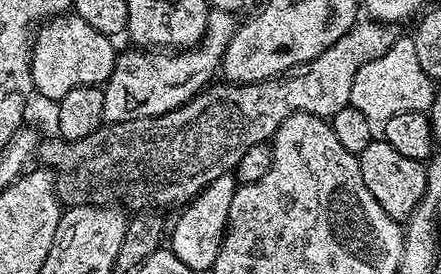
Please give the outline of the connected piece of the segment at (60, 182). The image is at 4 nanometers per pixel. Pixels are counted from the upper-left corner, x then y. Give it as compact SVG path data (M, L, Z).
M358 20L356 24L352 26L350 30L346 32L343 36L339 36L339 40L335 40L335 44L331 44L331 48L327 48L327 52L323 52L318 56L315 60L311 60L310 62L304 62L303 64L299 64L296 68L296 70L292 72L286 72L278 77L275 78L267 78L263 80L262 82L239 82L236 84L220 84L221 86L217 86L218 84L210 84L205 87L204 90L201 91L200 94L197 94L194 96L190 102L183 103L179 108L175 108L171 112L163 112L161 116L151 116L150 118L144 118L143 120L127 120L126 122L111 122L108 124L102 124L101 127L99 127L95 132L91 132L91 136L87 136L86 138L80 138L79 140L75 140L74 142L67 142L64 140L56 140L57 142L45 142L42 141L39 146L39 158L42 158L44 165L48 167L48 169L52 170L55 175L55 189L57 192L58 198L61 199L62 203L66 207L71 206L87 206L90 205L91 200L97 200L93 198L102 198L105 202L122 202L125 206L130 206L130 211L133 212L149 212L152 211L154 208L161 208L157 206L177 206L176 208L184 207L186 204L190 203L194 197L198 193L200 193L201 190L207 188L209 184L213 180L216 180L219 178L219 176L223 176L224 174L236 171L237 165L239 164L239 159L242 158L243 152L247 152L247 148L252 148L255 144L259 144L260 142L269 142L270 139L272 139L273 134L277 131L279 128L279 124L283 124L283 120L287 120L287 116L291 116L292 114L314 114L315 116L319 116L320 118L330 120L335 116L337 112L339 112L340 109L343 109L345 106L349 105L349 101L351 100L351 84L355 82L355 72L359 70L359 68L371 60L378 58L379 56L383 56L383 52L387 52L387 48L391 48L395 45L395 43L400 40L400 38L403 37L403 30L400 30L401 26L398 25L396 21L394 22L379 22L376 20Z

